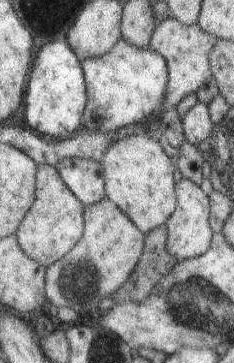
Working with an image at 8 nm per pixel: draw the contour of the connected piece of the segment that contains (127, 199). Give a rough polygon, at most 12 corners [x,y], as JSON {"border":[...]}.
{"border":[[131,135],[103,161],[108,198],[146,233],[179,207],[160,139]]}

